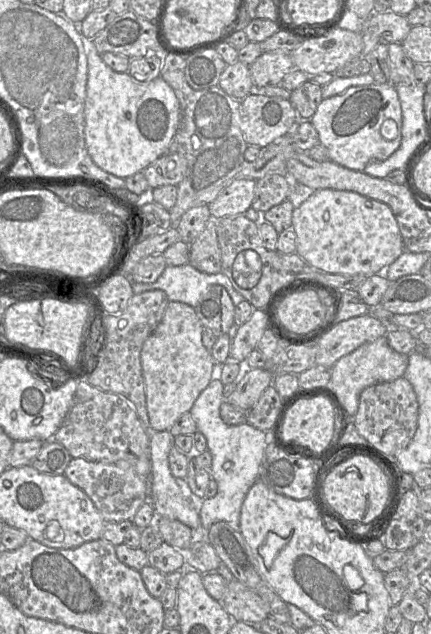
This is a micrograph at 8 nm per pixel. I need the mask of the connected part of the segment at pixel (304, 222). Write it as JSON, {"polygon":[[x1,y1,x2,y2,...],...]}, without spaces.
{"polygon":[[319,189,295,207,292,229,296,234,296,252,312,266,332,274,375,275,395,261,404,251,402,236,391,208,378,200,352,191]]}

